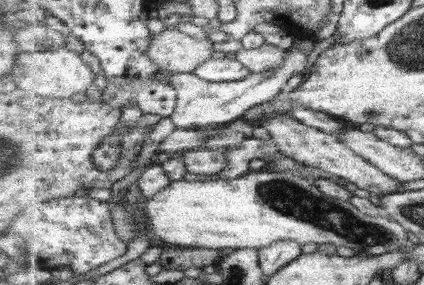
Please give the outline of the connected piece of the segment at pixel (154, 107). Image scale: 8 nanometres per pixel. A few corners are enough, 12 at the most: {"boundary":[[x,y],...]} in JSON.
{"boundary":[[164,76],[108,83],[114,109],[138,104],[145,114],[174,113],[178,90]]}

